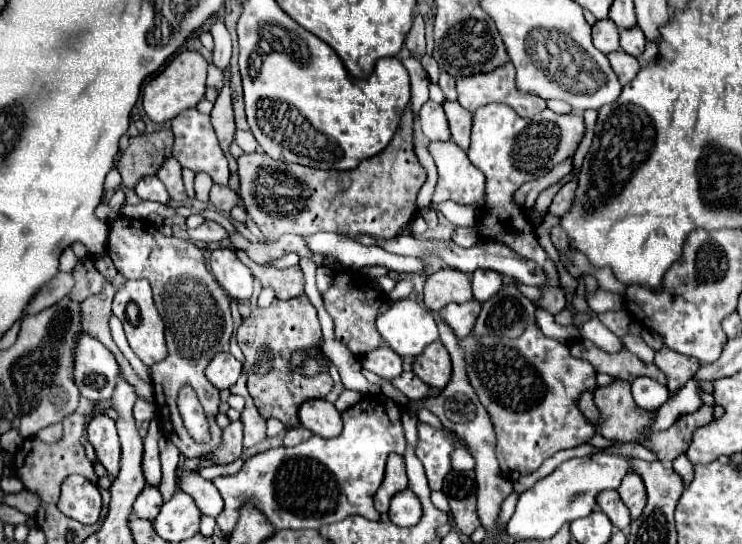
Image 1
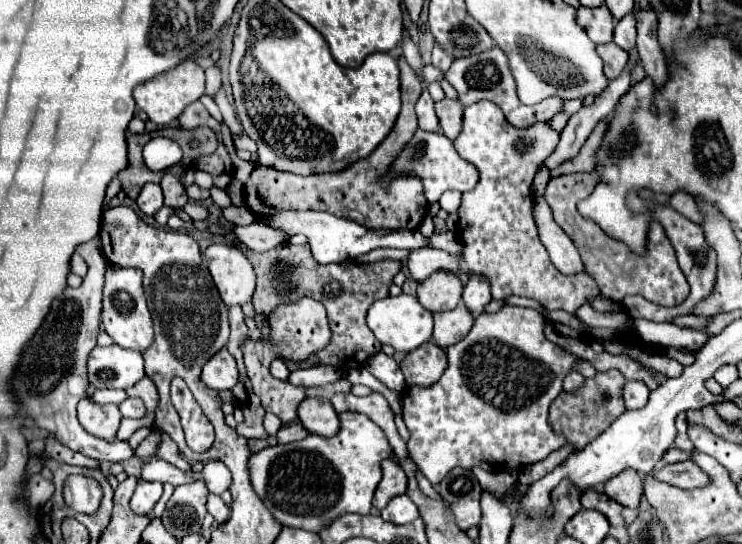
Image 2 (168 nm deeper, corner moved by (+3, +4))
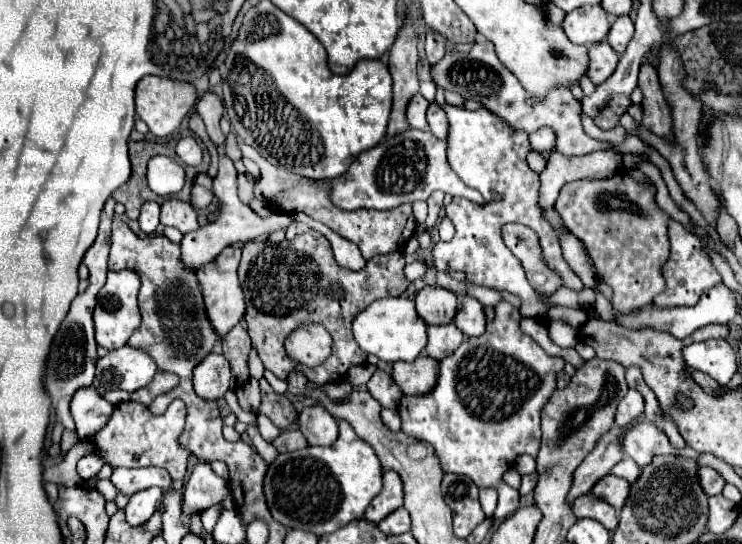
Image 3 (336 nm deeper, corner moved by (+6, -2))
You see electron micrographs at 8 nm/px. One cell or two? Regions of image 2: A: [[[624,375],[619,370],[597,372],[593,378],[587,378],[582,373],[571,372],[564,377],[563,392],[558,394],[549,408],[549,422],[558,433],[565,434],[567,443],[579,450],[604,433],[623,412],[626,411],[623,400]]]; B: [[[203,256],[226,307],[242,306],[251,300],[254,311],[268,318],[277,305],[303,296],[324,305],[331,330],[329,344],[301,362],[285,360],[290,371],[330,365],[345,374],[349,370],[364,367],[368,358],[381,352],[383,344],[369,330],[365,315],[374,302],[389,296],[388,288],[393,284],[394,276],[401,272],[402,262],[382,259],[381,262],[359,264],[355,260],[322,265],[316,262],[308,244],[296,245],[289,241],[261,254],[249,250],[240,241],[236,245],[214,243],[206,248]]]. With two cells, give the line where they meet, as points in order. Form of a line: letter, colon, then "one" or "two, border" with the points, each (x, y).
A: two, border (586, 379), (580, 388), (570, 392), (563, 391)
B: two, border (236, 244), (237, 248), (253, 267), (255, 273), (256, 282), (251, 299)

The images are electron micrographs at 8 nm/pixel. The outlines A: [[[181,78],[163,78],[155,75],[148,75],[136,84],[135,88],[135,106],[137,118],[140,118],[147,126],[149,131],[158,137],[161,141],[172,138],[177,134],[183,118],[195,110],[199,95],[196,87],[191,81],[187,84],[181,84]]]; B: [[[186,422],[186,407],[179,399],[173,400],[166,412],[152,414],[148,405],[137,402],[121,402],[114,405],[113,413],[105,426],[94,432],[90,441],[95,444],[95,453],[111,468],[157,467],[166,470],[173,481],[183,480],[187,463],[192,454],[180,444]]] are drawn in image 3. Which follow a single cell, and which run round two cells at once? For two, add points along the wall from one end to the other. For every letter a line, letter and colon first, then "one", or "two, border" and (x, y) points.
A: one
B: one

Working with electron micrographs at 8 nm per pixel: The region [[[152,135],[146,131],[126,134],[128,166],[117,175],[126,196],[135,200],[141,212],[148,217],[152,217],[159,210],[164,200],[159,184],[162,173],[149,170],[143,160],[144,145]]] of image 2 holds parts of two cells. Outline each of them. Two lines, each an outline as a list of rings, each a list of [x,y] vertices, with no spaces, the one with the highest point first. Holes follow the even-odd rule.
[[[143,132],[139,134],[126,134],[128,166],[117,175],[121,182],[121,189],[126,196],[136,200],[137,194],[148,182],[159,183],[161,172],[154,172],[147,168],[143,160],[144,145],[151,139],[153,134]]]
[[[148,182],[144,184],[142,190],[137,194],[135,202],[141,212],[148,217],[152,217],[163,205],[163,200],[163,191],[160,184]]]

